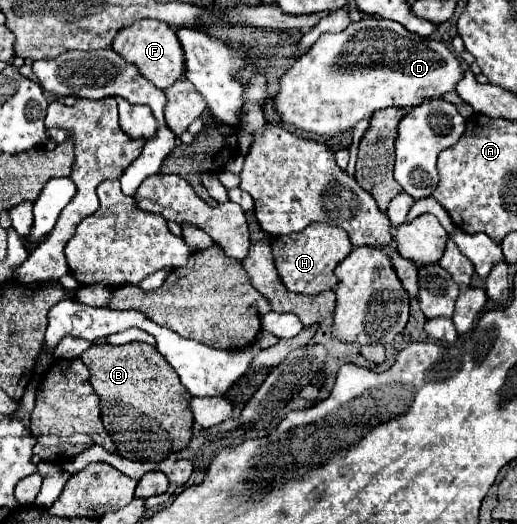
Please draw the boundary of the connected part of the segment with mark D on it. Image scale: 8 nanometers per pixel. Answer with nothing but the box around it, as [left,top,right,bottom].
[273,17,463,137]

